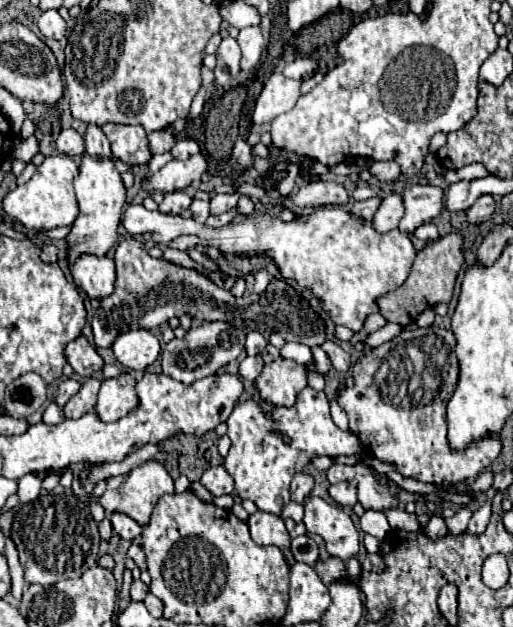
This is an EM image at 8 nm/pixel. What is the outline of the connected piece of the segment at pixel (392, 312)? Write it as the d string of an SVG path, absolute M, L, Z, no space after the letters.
M448 233L444 237L438 237L436 241L428 243L422 251L416 253L408 279L392 293L384 293L384 297L380 297L378 301L380 313L388 321L394 321L406 327L424 309L434 307L436 303L450 303L454 285L456 285L456 277L462 267L464 267L464 237L460 233Z

